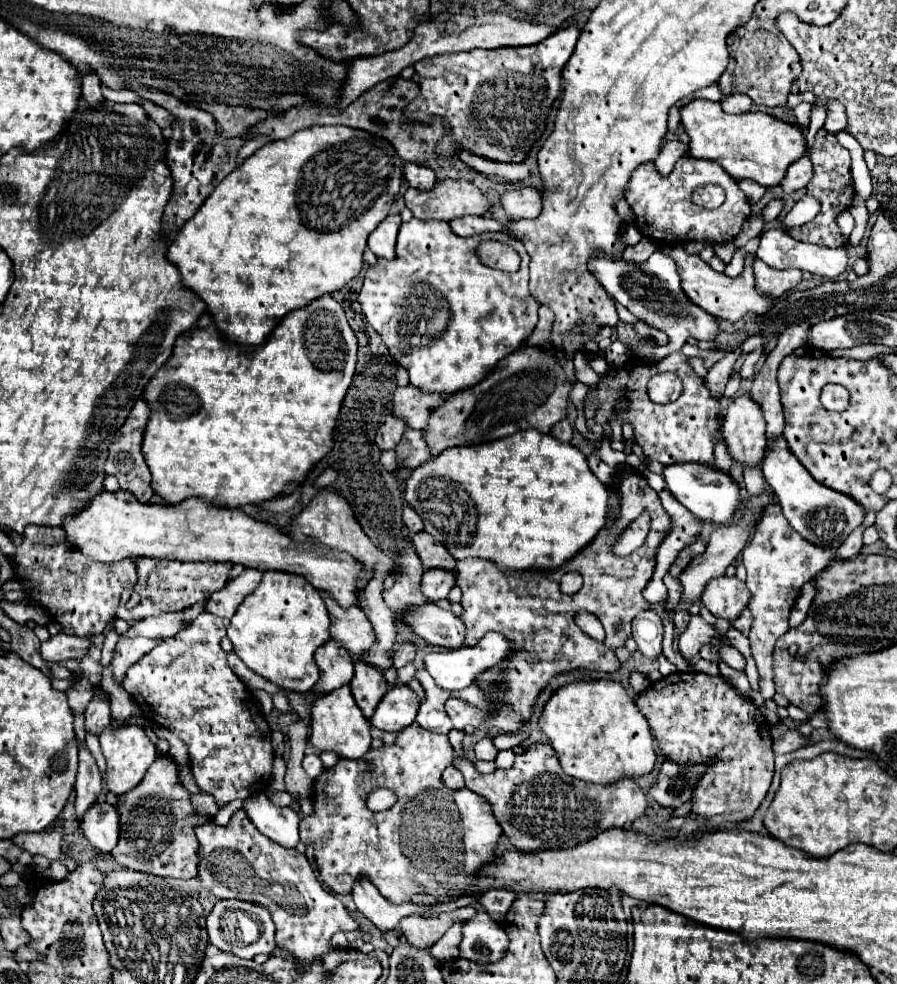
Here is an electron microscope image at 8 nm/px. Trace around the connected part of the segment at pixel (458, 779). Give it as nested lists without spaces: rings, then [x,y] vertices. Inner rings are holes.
[[[452,764],[444,770],[444,774],[442,774],[442,782],[444,782],[448,788],[452,788],[452,790],[460,790],[460,788],[464,788],[464,778],[462,778],[460,770],[454,768]]]

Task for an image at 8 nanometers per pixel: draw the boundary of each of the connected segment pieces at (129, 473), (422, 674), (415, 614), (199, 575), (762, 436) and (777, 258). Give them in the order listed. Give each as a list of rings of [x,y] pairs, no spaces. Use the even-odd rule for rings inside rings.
[[[140,396],[138,402],[134,404],[134,410],[128,414],[126,422],[116,432],[114,442],[110,444],[108,460],[106,460],[106,474],[114,476],[120,482],[120,488],[122,490],[130,490],[138,498],[138,502],[142,502],[142,504],[148,504],[150,498],[154,496],[154,490],[150,486],[150,470],[148,470],[148,466],[144,462],[144,456],[142,456],[142,450],[140,450],[140,446],[142,446],[142,434],[144,434],[148,418],[150,418],[150,406],[144,400],[144,396]]]
[[[426,668],[416,670],[416,680],[422,684],[426,696],[422,698],[415,721],[427,730],[448,734],[454,726],[445,712],[445,702],[450,698],[448,690],[442,690],[426,672]]]
[[[426,602],[424,606],[412,606],[402,612],[402,622],[432,646],[460,648],[464,640],[464,624],[452,612]]]
[[[136,558],[138,582],[132,590],[122,594],[120,606],[116,610],[116,618],[126,622],[138,622],[140,618],[174,612],[182,608],[190,608],[196,602],[210,598],[212,592],[222,590],[228,582],[228,574],[232,566],[228,562],[180,562],[180,560],[158,560],[158,558]],[[138,594],[138,604],[130,604],[130,596]]]
[[[750,394],[730,402],[722,424],[722,436],[728,454],[742,468],[754,468],[762,462],[766,452],[766,422]]]
[[[776,228],[776,230],[766,230],[762,234],[760,246],[756,256],[766,262],[768,266],[776,268],[776,270],[788,270],[788,268],[798,268],[802,272],[812,272],[818,276],[826,276],[826,278],[836,278],[840,276],[846,266],[848,266],[848,256],[844,248],[824,248],[824,246],[816,246],[816,244],[804,244],[800,240],[794,240],[786,228]]]

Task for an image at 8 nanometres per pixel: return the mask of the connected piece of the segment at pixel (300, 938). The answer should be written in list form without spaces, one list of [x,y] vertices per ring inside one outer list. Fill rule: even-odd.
[[[238,810],[226,826],[218,826],[214,822],[198,826],[196,836],[200,842],[200,884],[218,898],[250,900],[268,908],[278,928],[278,948],[292,952],[300,960],[302,968],[314,962],[316,956],[324,956],[332,950],[328,940],[334,932],[360,930],[358,922],[346,912],[340,900],[328,894],[316,880],[308,858],[254,830],[244,810]]]

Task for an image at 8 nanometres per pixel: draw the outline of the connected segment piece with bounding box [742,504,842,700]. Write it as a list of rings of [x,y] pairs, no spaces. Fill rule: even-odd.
[[[770,504],[758,526],[754,528],[754,536],[748,542],[748,546],[742,550],[742,562],[748,570],[746,586],[751,592],[751,599],[748,608],[751,611],[754,621],[748,636],[750,650],[756,660],[758,672],[760,672],[760,694],[764,700],[774,698],[774,682],[772,682],[772,652],[776,640],[788,632],[788,616],[790,610],[800,594],[800,588],[804,582],[810,582],[818,572],[828,568],[830,562],[842,560],[838,558],[836,550],[830,548],[818,548],[804,538],[800,538],[798,532],[790,528],[786,522],[782,510],[778,504]]]

